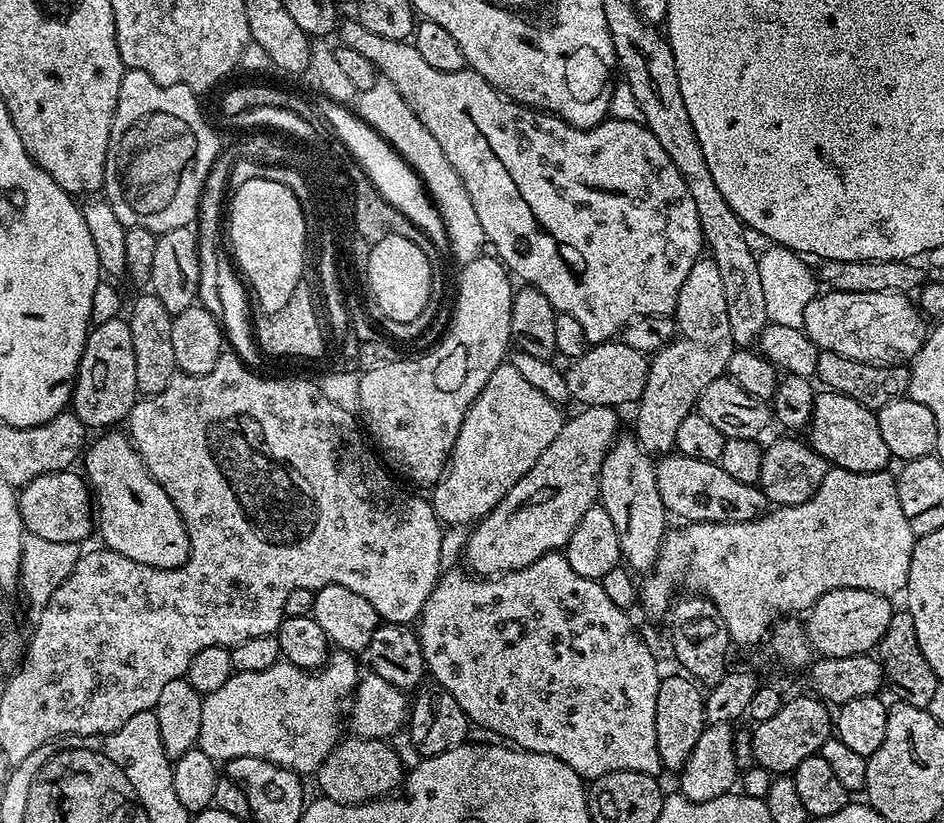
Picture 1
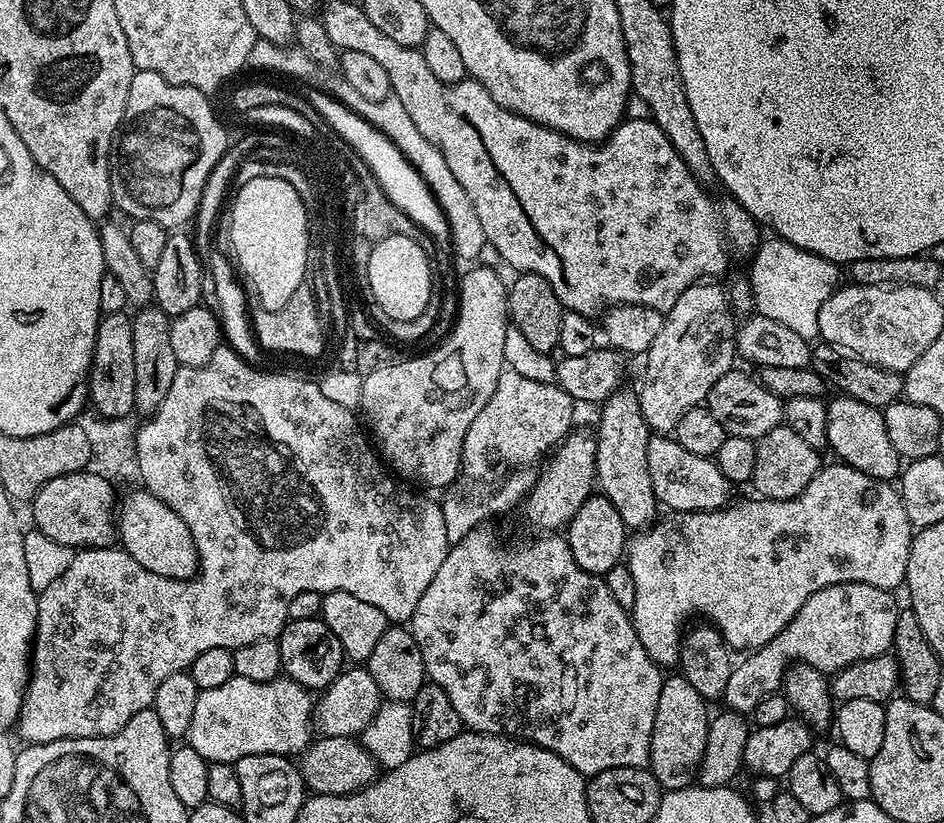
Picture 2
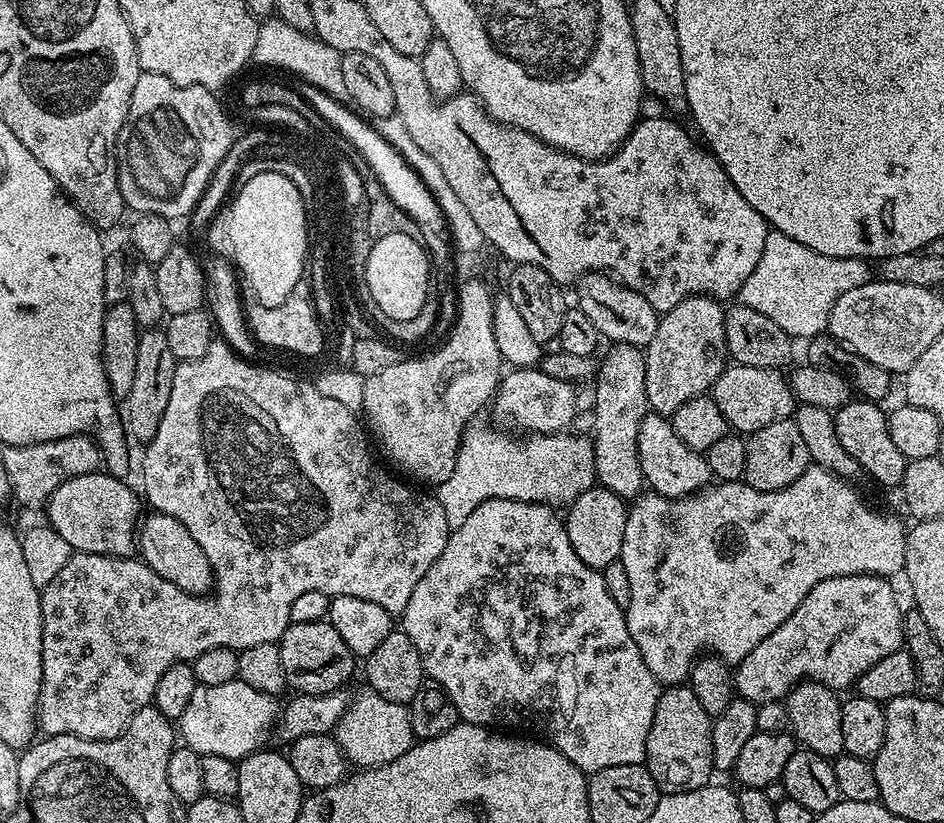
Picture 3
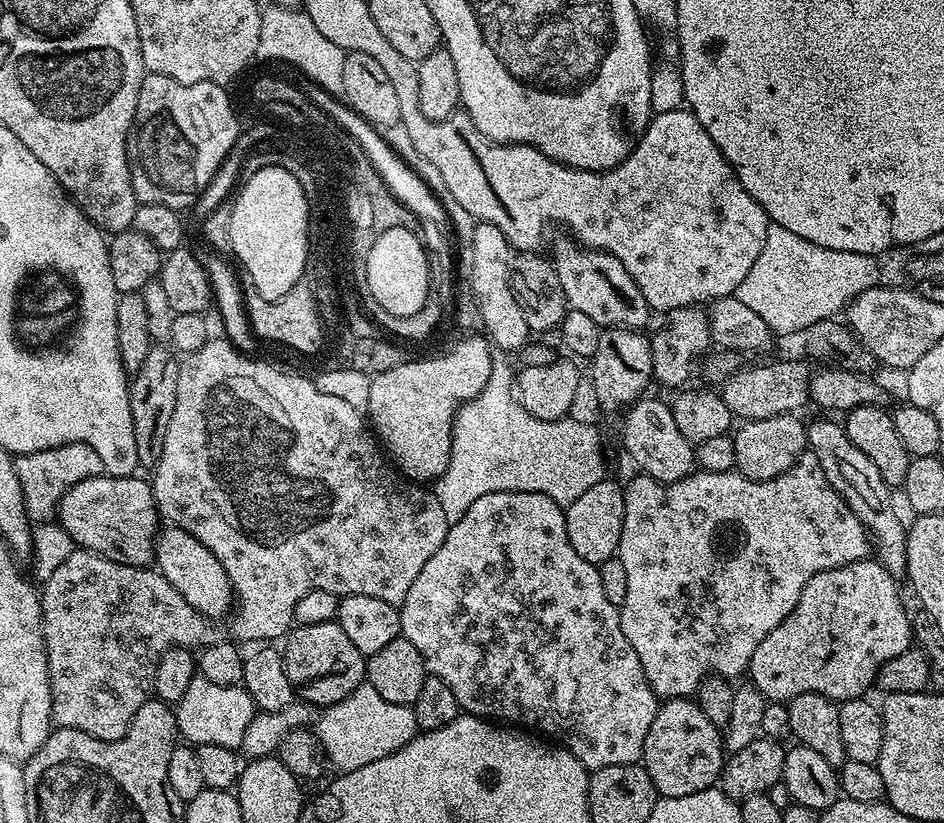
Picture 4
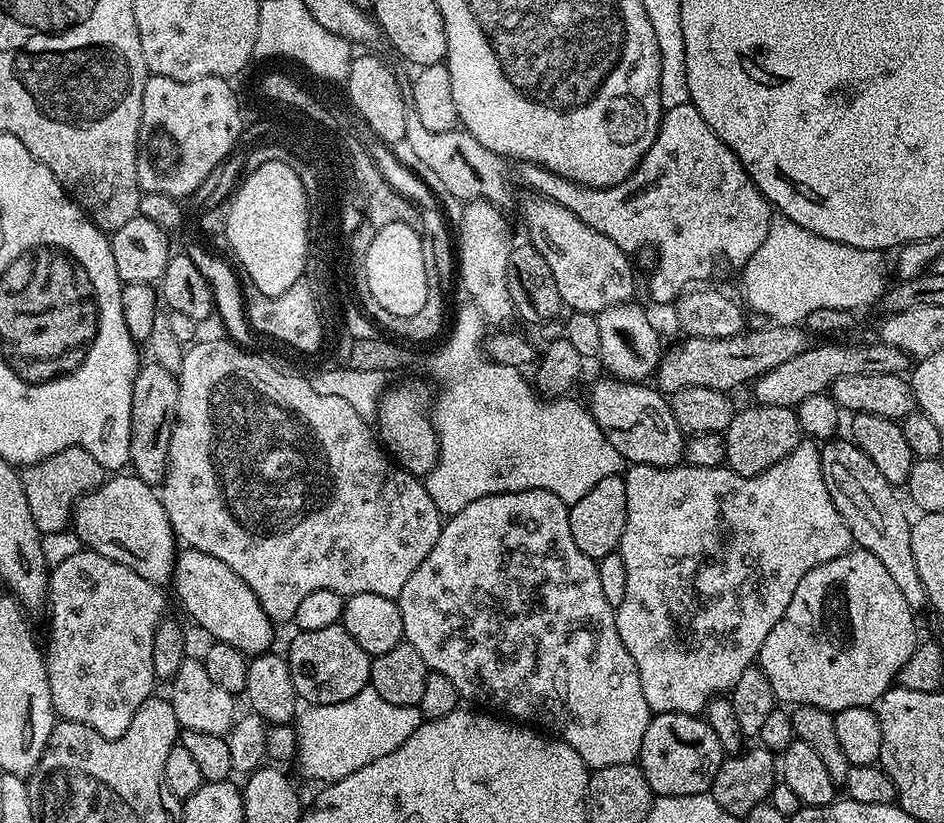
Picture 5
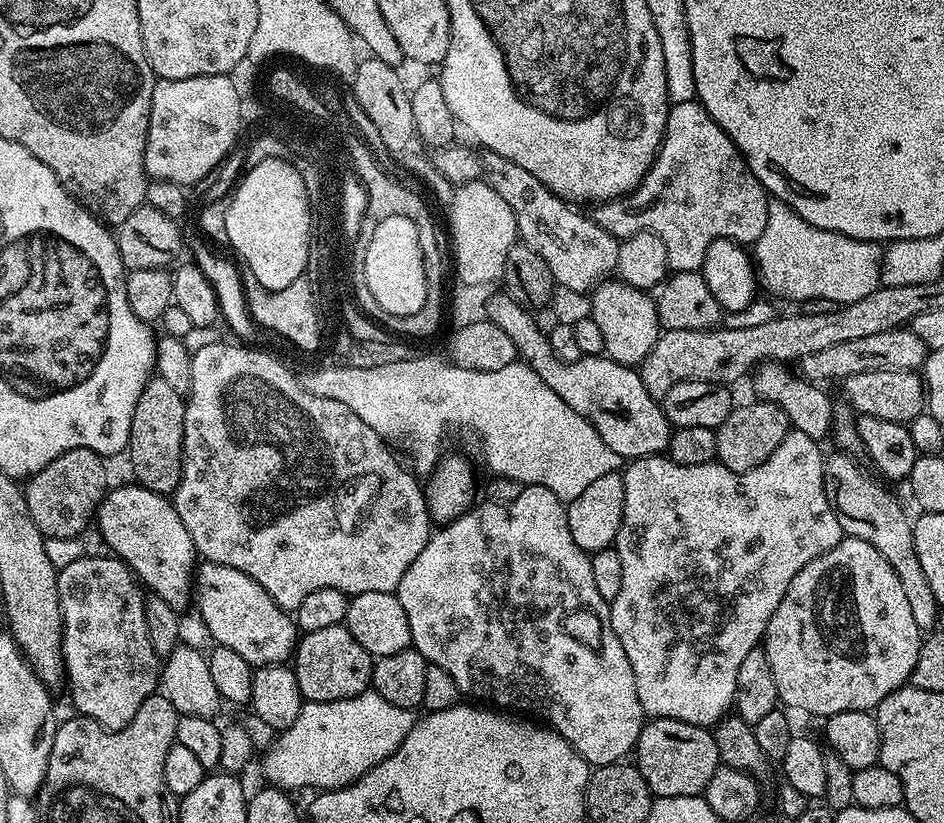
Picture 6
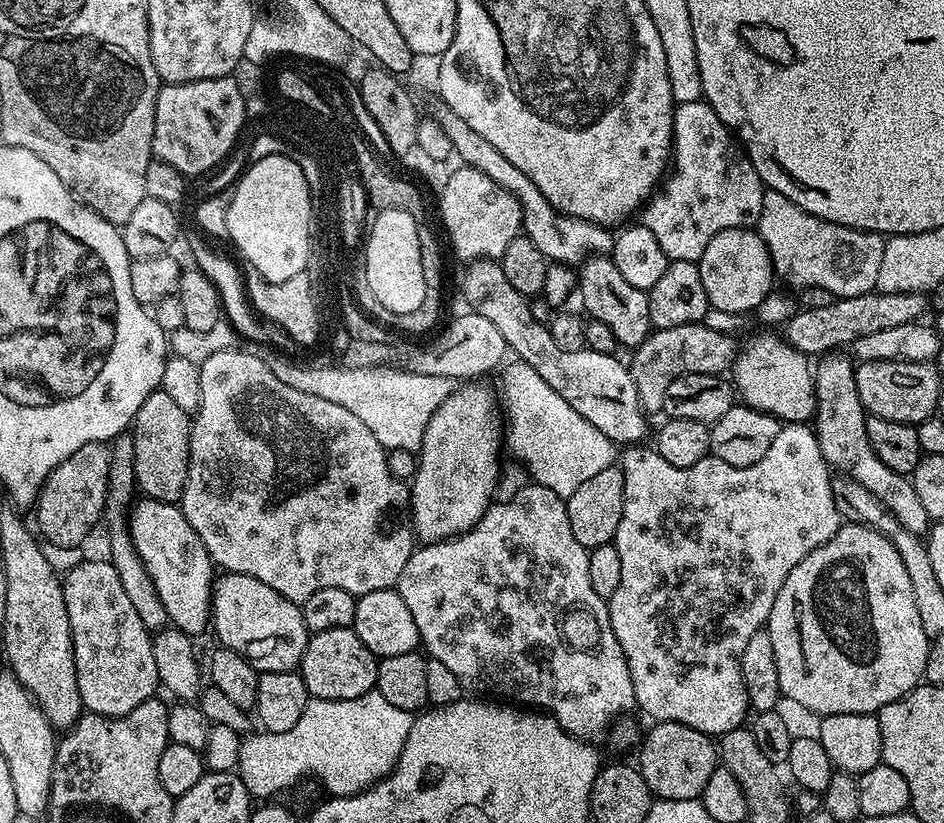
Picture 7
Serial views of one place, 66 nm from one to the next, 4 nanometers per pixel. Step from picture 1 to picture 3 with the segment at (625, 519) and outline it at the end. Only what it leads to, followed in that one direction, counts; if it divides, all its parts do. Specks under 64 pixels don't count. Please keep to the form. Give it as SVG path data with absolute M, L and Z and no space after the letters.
M612 344L609 352L601 360L594 377L596 384L596 405L592 408L592 432L590 439L594 446L594 466L599 487L609 488L618 494L625 502L641 495L645 487L640 455L638 454L638 434L640 424L645 416L649 415L648 399L646 398L646 366L644 365L644 352L629 344Z

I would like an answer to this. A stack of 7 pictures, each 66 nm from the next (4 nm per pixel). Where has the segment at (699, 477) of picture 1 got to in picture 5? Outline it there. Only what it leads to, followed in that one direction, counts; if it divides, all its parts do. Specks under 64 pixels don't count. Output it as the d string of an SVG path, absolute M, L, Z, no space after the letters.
M603 378L588 392L586 407L594 422L606 434L610 446L622 454L629 465L649 464L675 468L684 460L685 433L680 431L665 393L644 382L625 382Z

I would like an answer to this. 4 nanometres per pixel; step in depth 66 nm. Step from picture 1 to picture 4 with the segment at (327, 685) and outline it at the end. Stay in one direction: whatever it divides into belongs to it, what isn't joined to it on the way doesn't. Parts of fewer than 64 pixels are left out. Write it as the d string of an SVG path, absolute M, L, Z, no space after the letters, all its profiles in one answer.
M197 674L187 687L186 694L182 694L179 704L175 705L174 711L176 731L187 743L193 746L206 744L239 749L246 734L246 726L250 726L258 709L248 691L242 686L214 686L214 682Z

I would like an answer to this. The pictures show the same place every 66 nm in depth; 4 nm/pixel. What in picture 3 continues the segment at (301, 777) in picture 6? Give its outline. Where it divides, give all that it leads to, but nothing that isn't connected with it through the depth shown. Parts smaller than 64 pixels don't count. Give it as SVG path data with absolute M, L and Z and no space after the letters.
M364 690L357 700L355 697L349 703L336 724L334 737L347 763L360 770L394 762L394 758L402 758L402 754L417 743L407 707L398 702L386 702L386 698L371 690Z

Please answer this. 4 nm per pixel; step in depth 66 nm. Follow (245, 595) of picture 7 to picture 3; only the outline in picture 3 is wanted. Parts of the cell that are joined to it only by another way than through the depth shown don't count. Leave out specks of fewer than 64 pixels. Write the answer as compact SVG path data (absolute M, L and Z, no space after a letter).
M164 512L143 517L138 528L139 559L148 564L154 574L166 578L166 582L174 582L174 586L186 590L190 595L209 595L214 587L210 558L206 558L202 546L198 546L195 531L185 521Z

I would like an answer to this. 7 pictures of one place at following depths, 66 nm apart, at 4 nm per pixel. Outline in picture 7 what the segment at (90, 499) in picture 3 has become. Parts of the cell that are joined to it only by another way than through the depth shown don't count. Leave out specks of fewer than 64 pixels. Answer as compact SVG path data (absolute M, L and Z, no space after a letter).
M140 498L133 503L128 517L128 529L132 535L134 546L138 550L138 558L146 566L150 578L154 578L154 587L158 589L158 598L162 598L162 606L166 606L168 624L179 628L182 632L197 634L209 627L212 618L212 585L214 583L214 565L208 553L208 545L202 542L197 525L186 519L184 511L175 504L158 502Z

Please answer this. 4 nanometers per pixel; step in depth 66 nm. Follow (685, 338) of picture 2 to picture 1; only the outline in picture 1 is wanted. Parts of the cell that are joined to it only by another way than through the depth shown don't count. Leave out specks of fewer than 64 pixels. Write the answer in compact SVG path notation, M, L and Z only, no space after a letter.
M711 258L695 260L690 266L690 274L686 274L686 282L682 282L682 290L678 290L678 302L674 313L676 335L666 347L658 349L651 357L646 386L635 405L636 429L634 435L641 448L649 454L667 454L676 446L678 425L699 405L702 390L714 382L714 378L725 375L728 363L736 353L734 334L730 334L730 314L726 314L726 286L722 286L722 277L718 274L718 266Z

